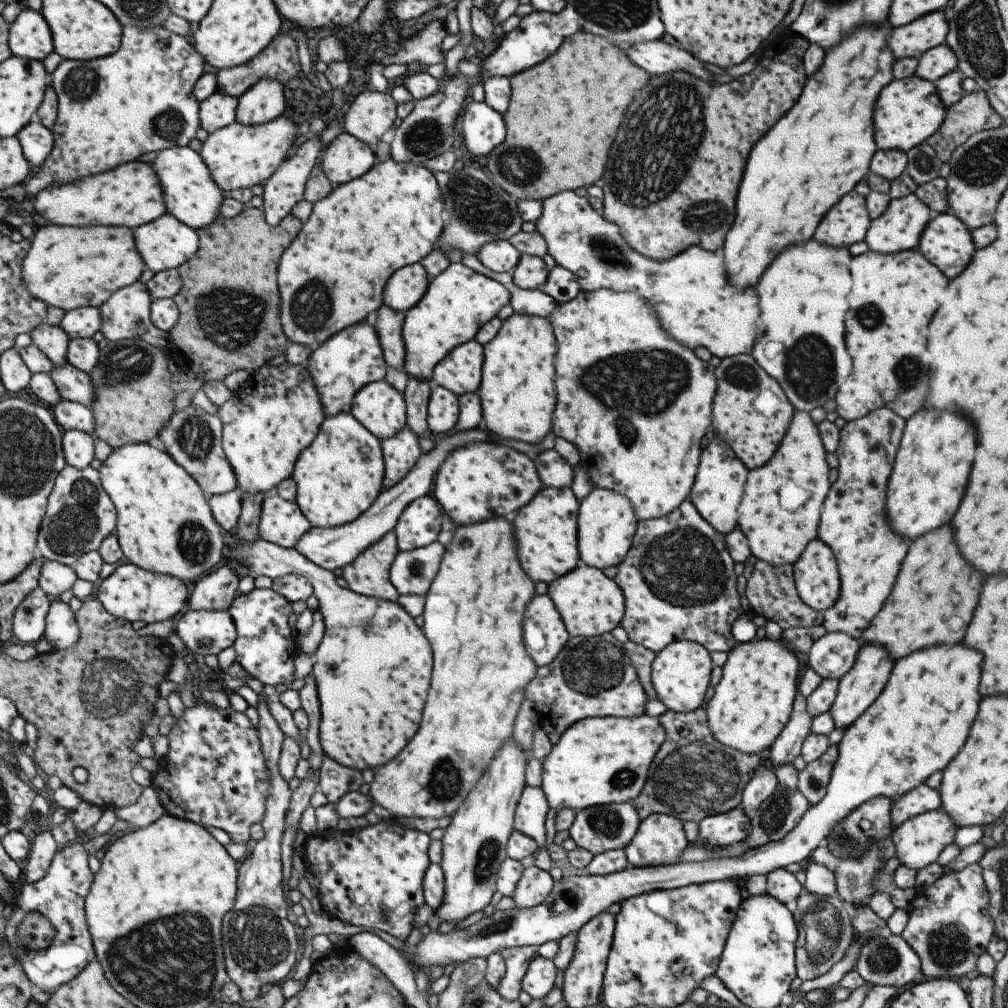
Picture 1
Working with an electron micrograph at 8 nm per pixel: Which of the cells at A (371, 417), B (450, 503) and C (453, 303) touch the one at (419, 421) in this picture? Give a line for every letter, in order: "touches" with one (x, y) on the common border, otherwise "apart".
A: touches (405, 411)
B: apart
C: touches (419, 380)

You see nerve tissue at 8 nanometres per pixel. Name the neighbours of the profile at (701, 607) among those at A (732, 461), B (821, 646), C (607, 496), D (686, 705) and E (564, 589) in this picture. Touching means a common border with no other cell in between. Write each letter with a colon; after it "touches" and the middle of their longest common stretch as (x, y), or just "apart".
A: touches (702, 517)
B: apart
C: touches (630, 544)
D: touches (685, 639)
E: touches (622, 597)

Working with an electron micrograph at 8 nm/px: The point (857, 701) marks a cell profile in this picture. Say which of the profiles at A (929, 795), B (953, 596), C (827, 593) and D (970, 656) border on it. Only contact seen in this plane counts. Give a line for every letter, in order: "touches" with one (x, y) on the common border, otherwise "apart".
A: apart
B: touches (880, 646)
C: apart
D: touches (876, 696)

